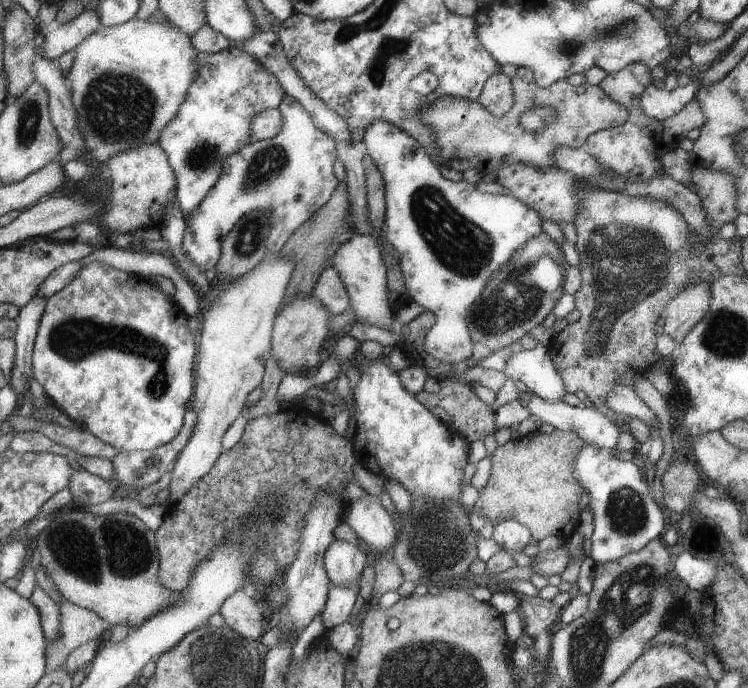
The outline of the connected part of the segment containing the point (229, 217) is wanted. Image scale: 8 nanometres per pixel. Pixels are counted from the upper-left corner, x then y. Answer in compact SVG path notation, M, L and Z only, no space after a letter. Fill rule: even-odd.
M287 95L276 109L282 116L279 132L271 138L247 143L226 156L214 186L203 195L194 211L183 217L185 230L180 247L205 272L218 263L222 240L243 215L255 211L267 213L270 228L265 239L266 250L277 253L307 219L319 212L339 186L331 169L337 158L334 138L315 126L310 113L295 97Z

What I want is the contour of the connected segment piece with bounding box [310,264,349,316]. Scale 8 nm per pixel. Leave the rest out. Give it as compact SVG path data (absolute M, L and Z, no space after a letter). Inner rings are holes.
M328 264L319 273L310 294L326 307L331 316L342 313L349 307L348 294L342 280L336 270Z

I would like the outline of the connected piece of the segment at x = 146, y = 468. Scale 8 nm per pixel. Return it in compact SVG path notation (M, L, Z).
M187 409L182 422L182 429L174 439L148 451L119 451L109 460L113 467L114 485L125 484L139 491L148 484L159 480L164 472L169 471L171 462L185 446L186 440L193 434L196 412Z

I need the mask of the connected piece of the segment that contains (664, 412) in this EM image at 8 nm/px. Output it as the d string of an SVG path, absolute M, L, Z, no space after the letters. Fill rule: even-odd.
M646 374L638 375L634 379L634 384L631 390L637 393L637 396L652 410L654 416L658 419L659 437L663 444L661 456L655 462L654 474L652 477L651 494L654 501L658 504L661 510L666 511L662 501L662 475L669 467L669 460L674 456L671 434L672 431L668 428L669 425L669 408L665 399L657 392L656 388L648 381Z

